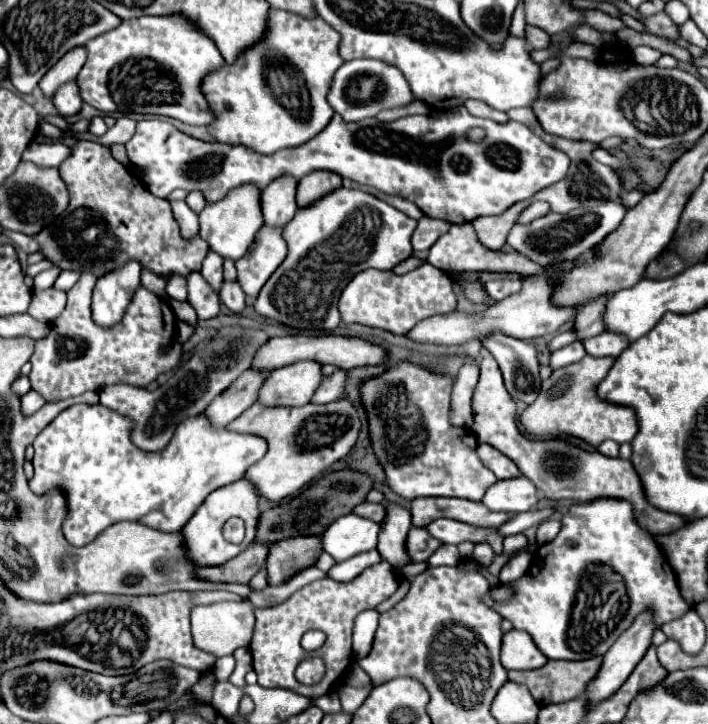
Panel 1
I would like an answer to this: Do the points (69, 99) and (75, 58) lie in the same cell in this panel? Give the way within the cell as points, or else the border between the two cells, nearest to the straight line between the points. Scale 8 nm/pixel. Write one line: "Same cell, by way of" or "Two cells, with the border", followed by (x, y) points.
Two cells, with the border (53, 98), (54, 93), (56, 93), (56, 91), (62, 85), (64, 85), (64, 83), (68, 83), (68, 81), (72, 81), (72, 79), (77, 79)

